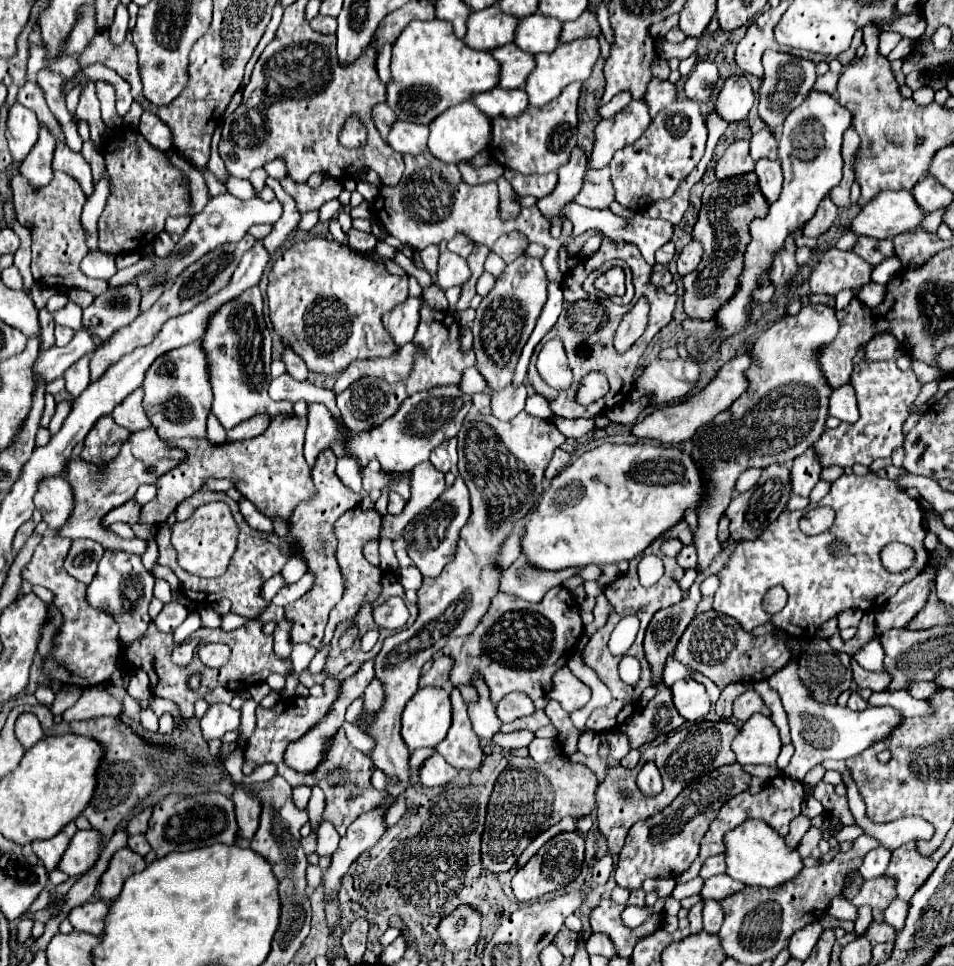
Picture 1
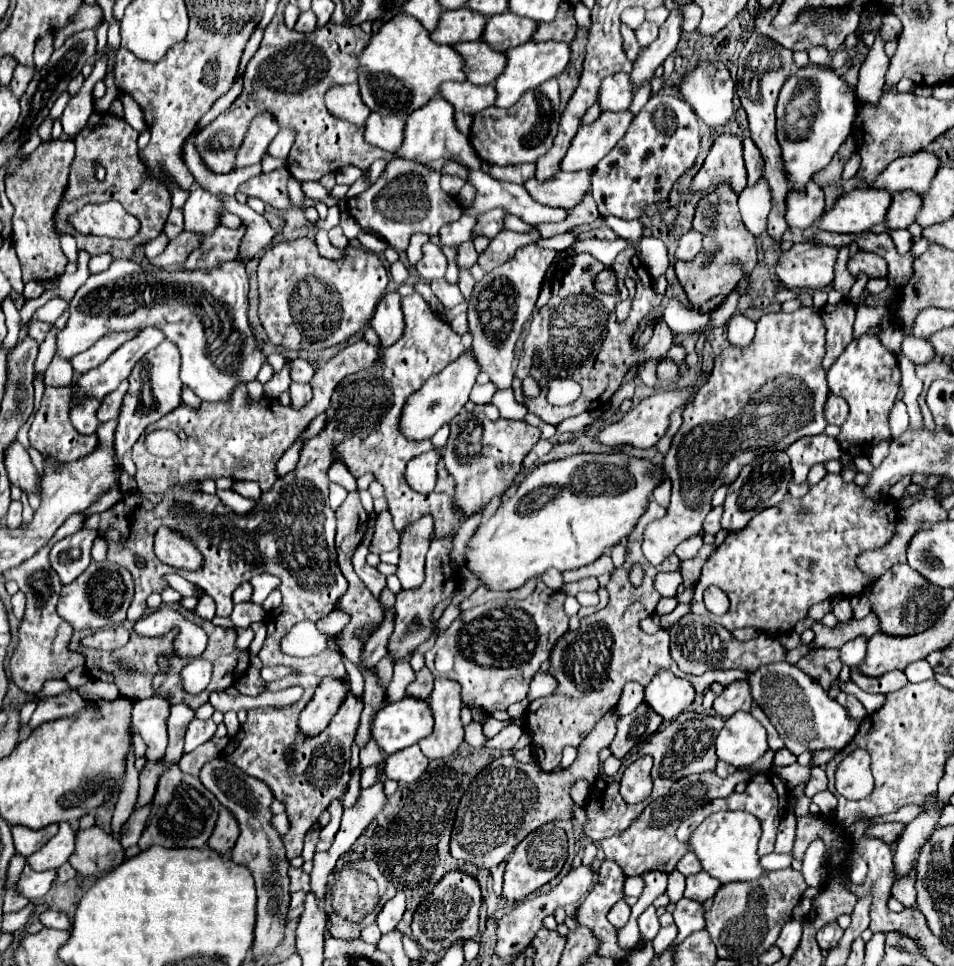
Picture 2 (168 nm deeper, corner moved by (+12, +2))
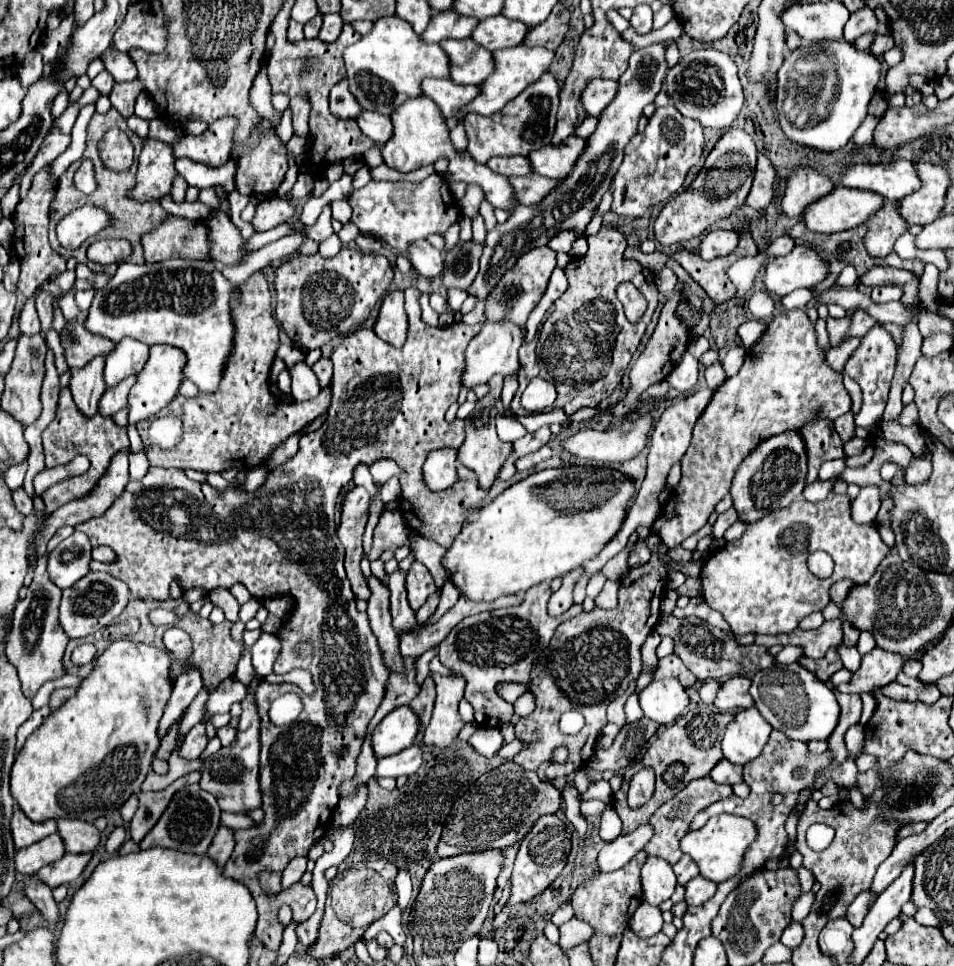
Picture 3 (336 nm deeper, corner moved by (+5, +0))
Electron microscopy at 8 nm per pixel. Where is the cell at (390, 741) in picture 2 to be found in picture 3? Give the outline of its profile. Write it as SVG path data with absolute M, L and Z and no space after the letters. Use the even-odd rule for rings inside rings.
M399 706L389 712L373 730L371 744L375 758L385 758L397 754L413 744L419 730L419 718L409 710L409 706Z

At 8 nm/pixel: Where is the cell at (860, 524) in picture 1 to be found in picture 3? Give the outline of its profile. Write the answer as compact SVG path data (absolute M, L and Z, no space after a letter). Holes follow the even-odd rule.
M831 494L827 500L811 504L805 500L795 500L791 506L777 510L775 514L767 514L767 518L761 518L759 522L753 522L747 526L741 538L727 542L719 552L707 558L707 562L701 566L701 588L705 602L721 612L725 620L731 626L731 632L735 636L741 634L789 634L797 628L799 620L805 618L811 612L821 612L825 604L829 602L829 588L843 578L853 580L855 584L867 582L879 562L889 554L889 548L883 544L875 524L855 524L851 520L851 502L849 498ZM815 550L825 550L833 562L835 572L831 578L821 580L815 578L807 568L807 558Z

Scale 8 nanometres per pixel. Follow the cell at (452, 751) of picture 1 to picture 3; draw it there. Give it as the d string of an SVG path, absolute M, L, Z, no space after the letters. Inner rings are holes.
M431 672L431 678L437 688L437 700L433 708L433 716L429 726L425 728L423 742L435 748L447 748L463 728L463 720L457 712L459 700L463 698L465 680L463 678L447 678L437 672Z

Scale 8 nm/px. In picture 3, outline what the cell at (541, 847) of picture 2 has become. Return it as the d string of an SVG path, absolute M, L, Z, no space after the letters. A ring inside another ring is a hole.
M551 814L551 816L543 816L535 822L535 826L531 828L531 832L523 838L517 858L515 858L515 868L511 874L511 900L506 906L497 914L493 920L493 930L502 927L509 918L509 913L517 902L527 902L533 896L541 894L555 878L557 874L565 868L567 856L571 850L571 828L567 822L563 822L559 816Z

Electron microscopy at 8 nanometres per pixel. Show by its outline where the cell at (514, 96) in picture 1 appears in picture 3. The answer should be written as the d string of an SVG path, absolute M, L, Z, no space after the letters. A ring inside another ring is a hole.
M423 78L423 94L439 106L443 118L449 118L479 94L479 86L461 86L447 78Z

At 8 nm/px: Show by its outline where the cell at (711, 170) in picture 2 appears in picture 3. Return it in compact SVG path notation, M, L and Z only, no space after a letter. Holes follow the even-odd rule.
M741 128L727 130L719 138L715 148L709 152L703 170L695 176L691 186L685 192L671 198L655 218L653 224L655 240L663 246L685 242L701 236L717 220L729 218L739 206L743 206L749 194L755 174L755 164L757 164L757 148L753 138Z

